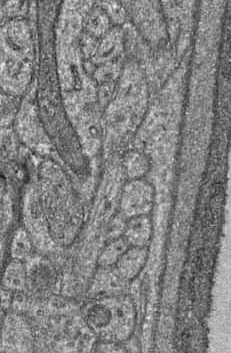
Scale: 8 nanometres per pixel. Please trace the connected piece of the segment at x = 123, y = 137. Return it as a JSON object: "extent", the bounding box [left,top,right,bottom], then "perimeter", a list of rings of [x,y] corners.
{"extent":[101,58,151,161],"perimeter":[[[134,58],[124,59],[123,69],[117,81],[113,98],[104,109],[102,127],[104,137],[101,148],[101,161],[107,161],[113,153],[125,152],[131,147],[134,135],[142,123],[150,102],[151,92],[140,63]]]}

